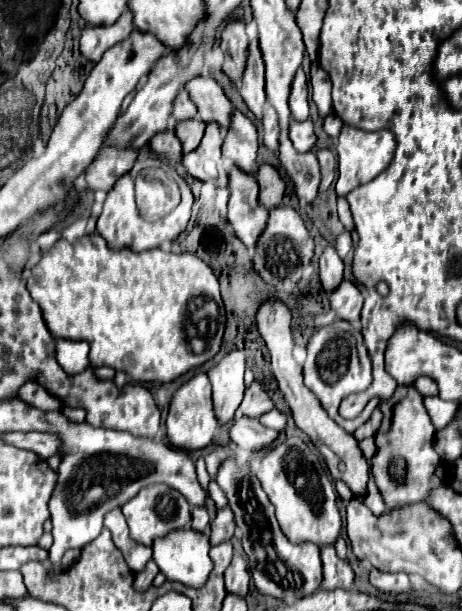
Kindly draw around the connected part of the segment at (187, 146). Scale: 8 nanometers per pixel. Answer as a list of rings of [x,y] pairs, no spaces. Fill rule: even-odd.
[[[198,118],[184,120],[182,124],[176,126],[176,134],[178,134],[178,138],[182,142],[182,150],[186,154],[198,148],[198,144],[200,144],[200,140],[204,136],[204,128],[206,128],[206,124],[202,120],[198,120]]]

